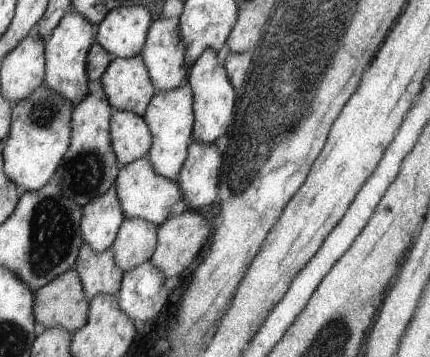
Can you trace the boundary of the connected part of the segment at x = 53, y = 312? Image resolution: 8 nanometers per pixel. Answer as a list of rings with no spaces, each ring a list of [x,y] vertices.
[[[70,268],[35,293],[33,310],[45,328],[60,326],[74,333],[88,323],[89,299],[76,269]]]

